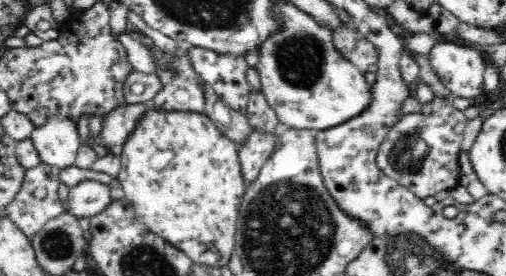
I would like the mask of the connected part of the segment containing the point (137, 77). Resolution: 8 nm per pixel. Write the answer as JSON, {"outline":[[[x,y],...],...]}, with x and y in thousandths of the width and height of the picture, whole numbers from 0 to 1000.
{"outline":[[[263,254],[245,297],[247,377],[298,373],[300,355],[322,319],[318,279]]]}

